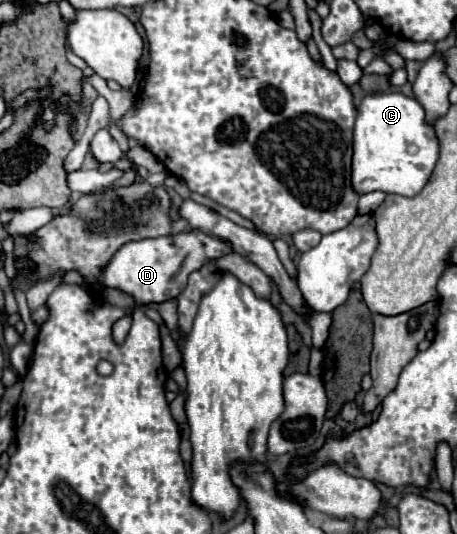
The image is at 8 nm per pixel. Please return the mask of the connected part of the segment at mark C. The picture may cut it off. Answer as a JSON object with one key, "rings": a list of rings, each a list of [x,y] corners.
{"rings":[[[403,93],[365,95],[355,119],[351,183],[357,193],[385,191],[405,197],[417,195],[439,159],[439,139],[427,123],[423,107]]]}

